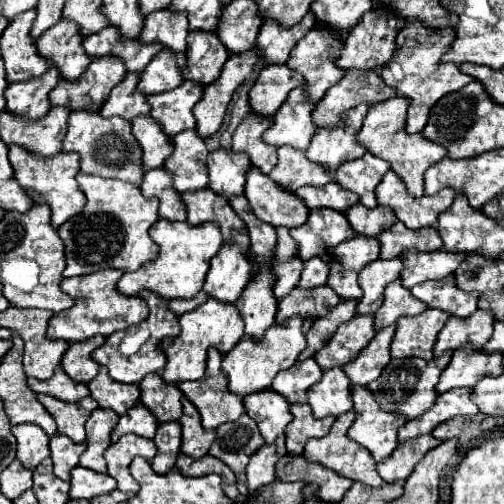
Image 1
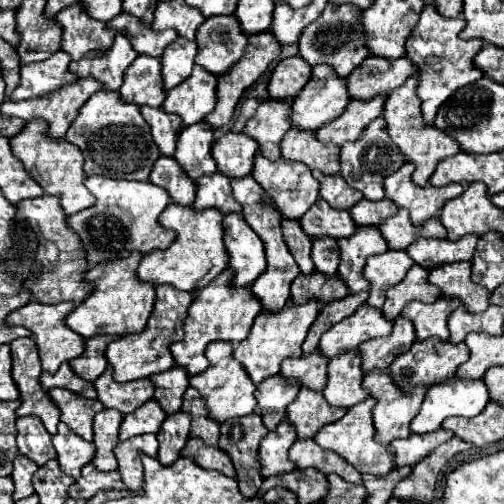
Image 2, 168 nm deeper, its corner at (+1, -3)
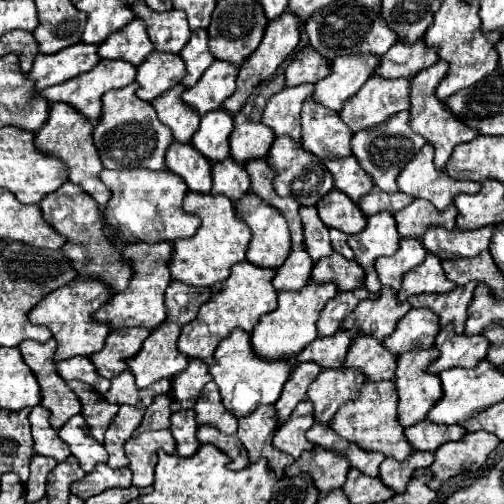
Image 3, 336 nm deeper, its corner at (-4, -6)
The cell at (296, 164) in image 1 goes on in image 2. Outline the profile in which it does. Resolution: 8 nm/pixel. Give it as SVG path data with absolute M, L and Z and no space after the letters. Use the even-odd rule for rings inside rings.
M290 127L282 139L282 157L302 161L310 169L322 169L324 175L340 173L340 149L336 145L322 145L316 133L302 133Z

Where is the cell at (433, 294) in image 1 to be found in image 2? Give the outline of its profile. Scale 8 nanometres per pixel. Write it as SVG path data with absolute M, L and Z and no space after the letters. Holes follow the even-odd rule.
M470 261L434 267L430 271L430 283L438 285L442 289L442 295L458 297L472 313L482 313L490 305L490 291L470 281Z

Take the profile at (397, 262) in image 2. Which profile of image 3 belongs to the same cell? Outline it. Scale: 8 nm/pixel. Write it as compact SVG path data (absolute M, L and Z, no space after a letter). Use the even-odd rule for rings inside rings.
M401 240L399 250L393 256L383 256L375 262L381 286L389 286L397 292L401 288L403 276L417 268L425 260L425 256L427 252L421 246L421 240Z

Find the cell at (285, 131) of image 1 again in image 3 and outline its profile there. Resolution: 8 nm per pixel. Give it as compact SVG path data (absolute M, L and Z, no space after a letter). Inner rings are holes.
M337 56L331 62L331 74L315 84L311 98L333 112L339 112L343 104L369 80L371 68L375 68L377 62L377 56Z

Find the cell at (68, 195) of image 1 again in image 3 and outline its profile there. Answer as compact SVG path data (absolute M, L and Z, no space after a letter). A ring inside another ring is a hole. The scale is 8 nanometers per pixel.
M51 104L45 126L35 134L35 146L43 154L61 160L67 168L67 176L69 176L67 180L81 186L99 204L99 208L105 208L111 194L107 192L105 184L97 178L97 174L103 170L103 166L101 166L95 146L91 144L91 128L93 128L93 122L83 120L83 116L75 116L75 112L71 112L71 108L67 108L67 104Z

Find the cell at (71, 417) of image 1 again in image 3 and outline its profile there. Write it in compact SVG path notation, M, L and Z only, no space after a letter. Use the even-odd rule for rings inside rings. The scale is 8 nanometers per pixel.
M71 380L67 382L67 386L71 386L71 390L75 392L75 396L81 402L81 416L85 418L87 426L89 426L89 434L103 444L103 434L107 430L107 424L115 418L119 406L107 404L107 400L103 396L99 396L91 386L79 382L79 380Z

